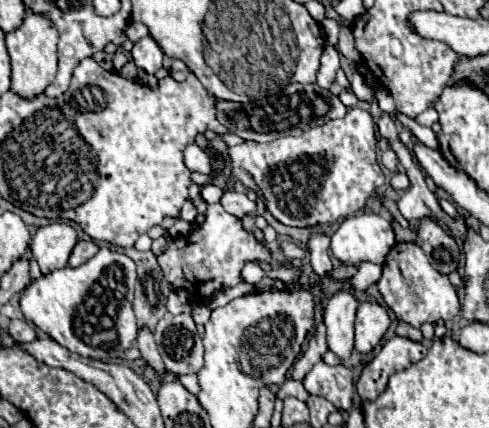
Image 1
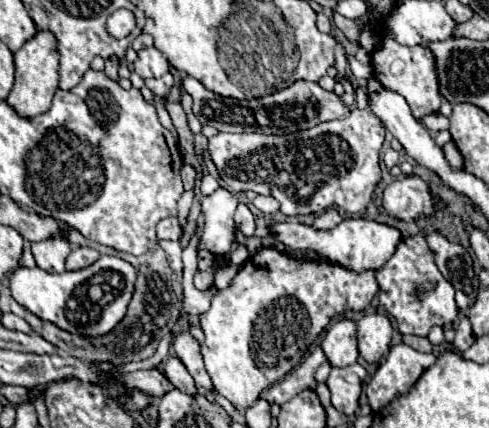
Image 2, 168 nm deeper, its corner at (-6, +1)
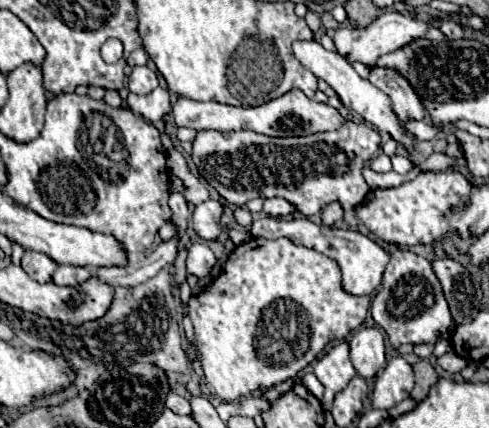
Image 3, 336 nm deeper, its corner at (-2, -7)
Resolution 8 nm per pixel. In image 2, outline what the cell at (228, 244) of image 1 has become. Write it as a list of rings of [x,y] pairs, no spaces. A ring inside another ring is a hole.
[[[218,188],[214,194],[204,196],[202,200],[202,214],[204,214],[204,234],[202,234],[202,248],[216,256],[224,256],[234,242],[234,210],[236,210],[236,196],[226,188]]]

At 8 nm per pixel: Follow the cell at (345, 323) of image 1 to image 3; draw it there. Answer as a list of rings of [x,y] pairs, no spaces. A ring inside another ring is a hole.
[[[342,340],[338,344],[334,344],[334,348],[330,348],[328,354],[324,354],[320,360],[316,360],[312,364],[316,378],[324,384],[326,392],[322,398],[322,404],[326,410],[330,410],[332,398],[336,392],[340,392],[342,388],[346,388],[346,384],[350,382],[350,378],[356,376],[356,370],[350,362],[350,348],[348,342]]]

